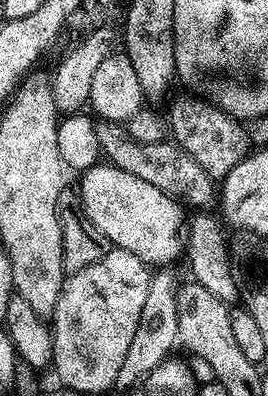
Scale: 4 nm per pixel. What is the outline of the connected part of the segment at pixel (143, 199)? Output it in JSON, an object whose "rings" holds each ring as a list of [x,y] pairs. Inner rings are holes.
{"rings":[[[96,163],[91,169],[82,170],[77,188],[77,196],[84,217],[97,227],[97,231],[114,248],[124,249],[137,259],[141,259],[149,267],[165,267],[169,261],[180,260],[185,249],[185,216],[179,210],[180,202],[169,196],[165,189],[153,187],[153,183],[145,183],[145,179],[137,179],[137,175],[129,175],[129,171],[121,171],[110,163]]]}

